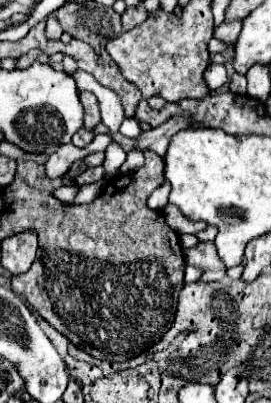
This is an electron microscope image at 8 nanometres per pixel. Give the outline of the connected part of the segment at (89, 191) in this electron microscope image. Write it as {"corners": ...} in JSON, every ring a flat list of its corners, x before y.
{"corners":[[100,181,100,183,90,183,90,185,82,185,80,187,80,191,76,193,76,197,74,197,74,201,66,201,66,205,80,205,80,203,92,203,98,195,100,195,100,191,102,191,102,187,104,187,104,183]]}

